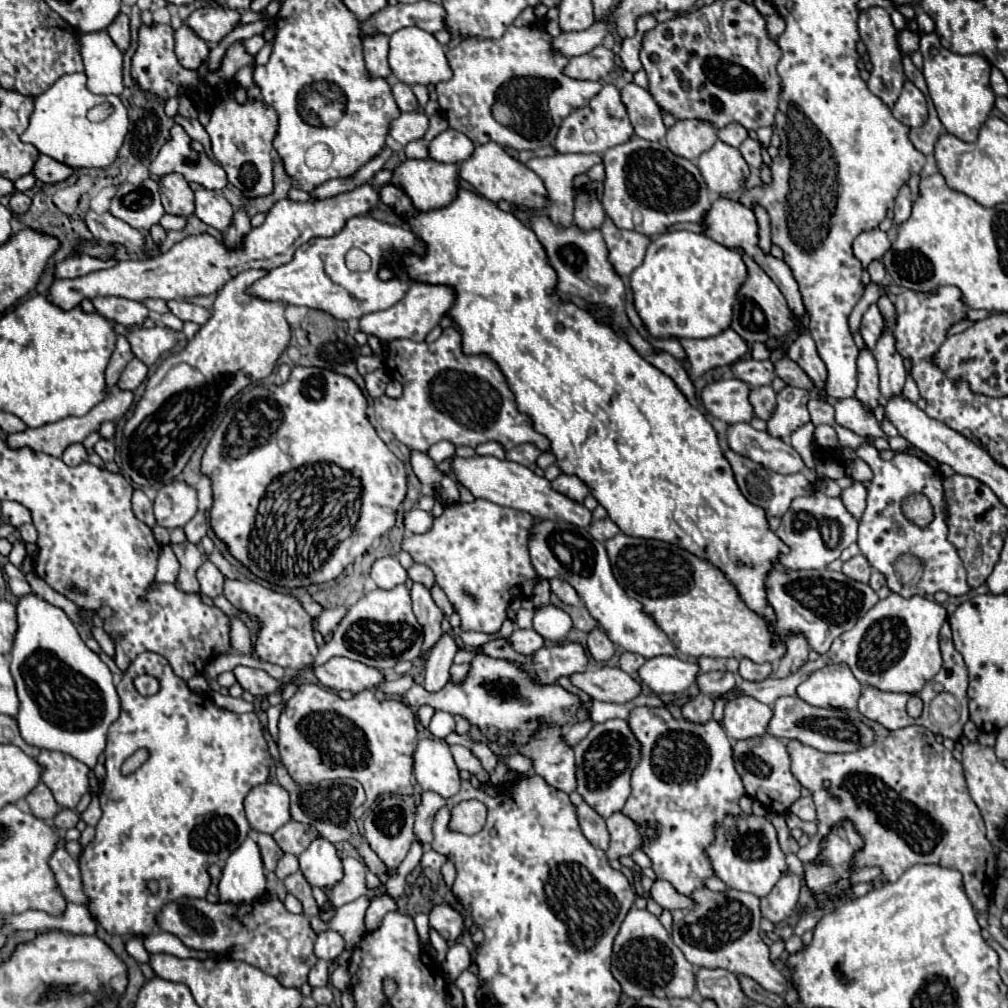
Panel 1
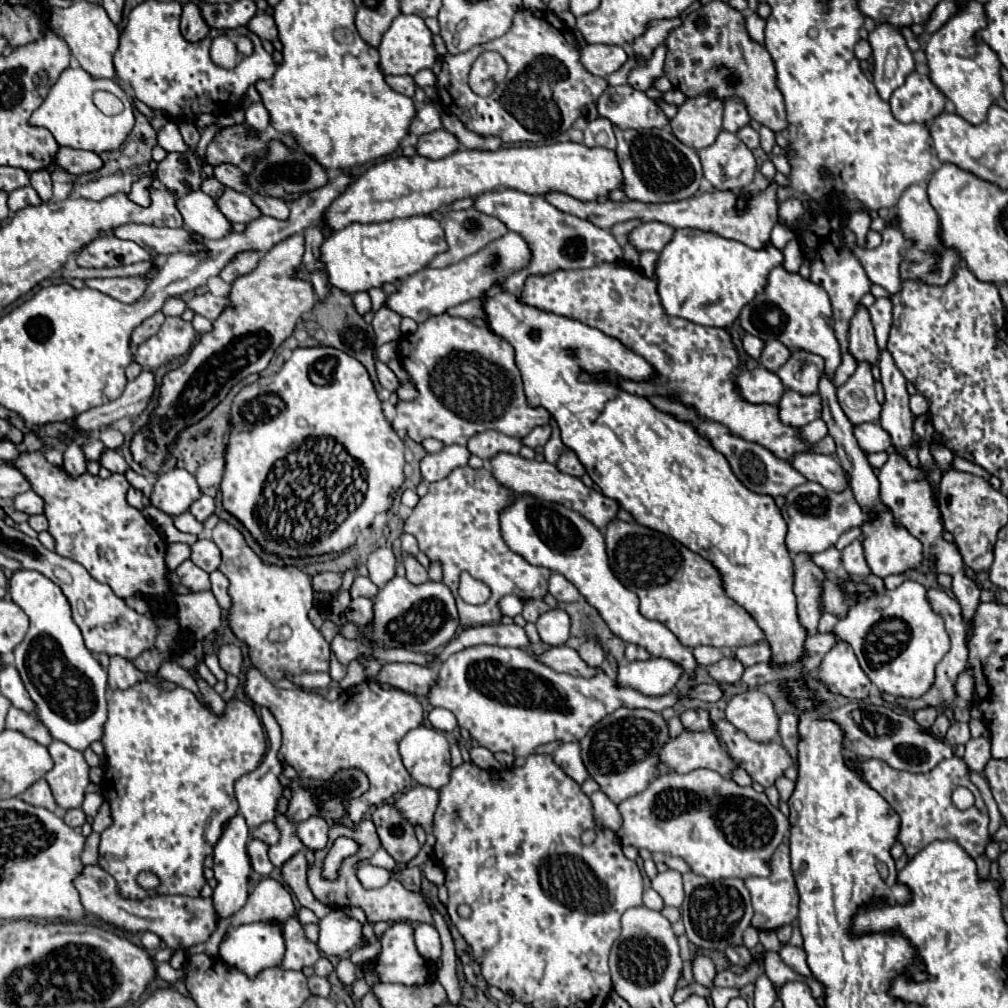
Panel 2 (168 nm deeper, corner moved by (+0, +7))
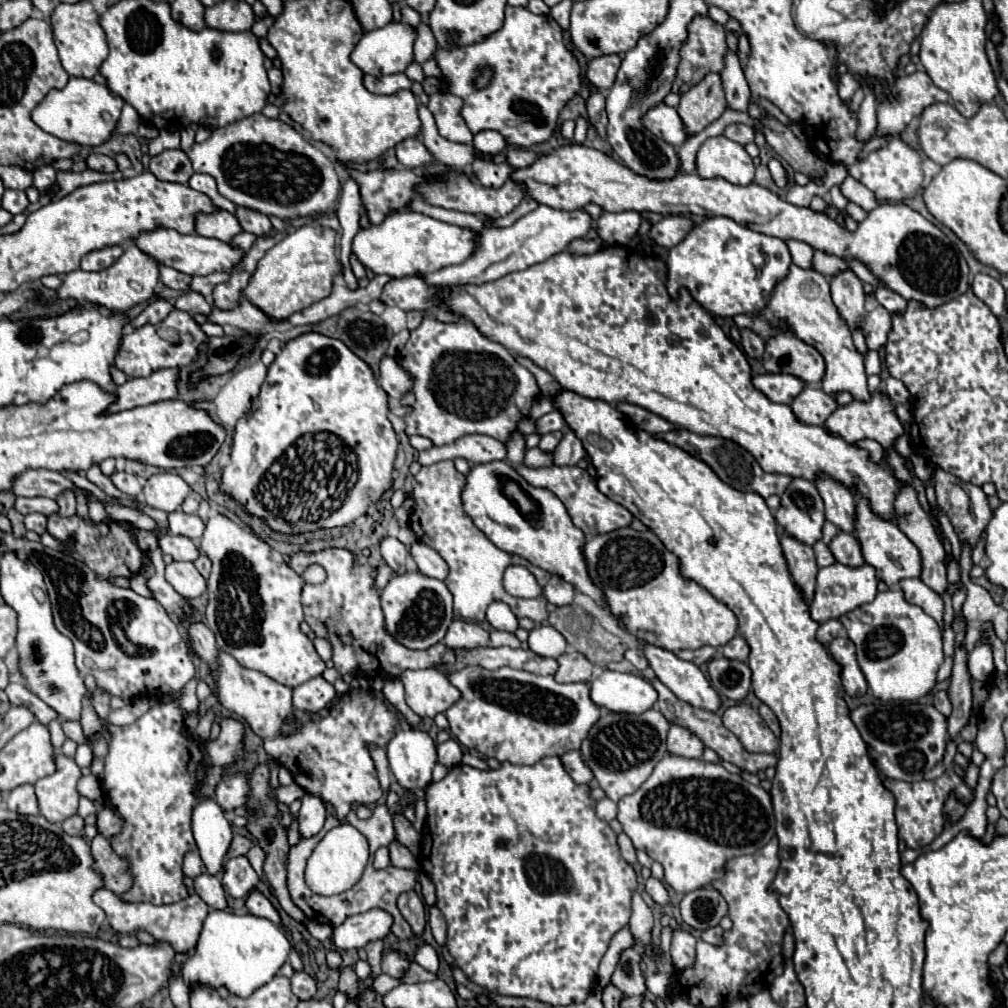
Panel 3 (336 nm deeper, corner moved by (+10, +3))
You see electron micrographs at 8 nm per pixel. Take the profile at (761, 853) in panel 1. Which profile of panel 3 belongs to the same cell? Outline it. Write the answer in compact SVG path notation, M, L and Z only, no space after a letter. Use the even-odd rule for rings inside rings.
M666 753L654 767L644 785L618 801L618 821L636 849L646 851L654 861L664 865L664 881L678 893L688 893L718 879L726 871L726 863L740 855L752 855L774 837L774 811L770 795L756 785L750 785L740 775L728 773L722 765L712 765L700 759L686 759Z

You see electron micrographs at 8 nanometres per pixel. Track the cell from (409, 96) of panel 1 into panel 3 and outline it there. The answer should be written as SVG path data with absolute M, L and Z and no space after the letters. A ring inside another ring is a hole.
M398 73L398 75L386 75L386 77L372 77L372 75L364 75L364 85L370 93L376 93L376 95L392 95L396 91L402 91L402 89L410 89L412 81L404 75L404 73Z

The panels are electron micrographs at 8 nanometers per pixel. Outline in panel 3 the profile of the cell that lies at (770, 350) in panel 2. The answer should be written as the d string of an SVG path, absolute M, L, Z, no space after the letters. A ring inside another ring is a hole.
M744 329L740 333L742 333L742 349L748 355L748 359L762 359L762 355L764 355L764 341L756 333L752 333L748 329Z

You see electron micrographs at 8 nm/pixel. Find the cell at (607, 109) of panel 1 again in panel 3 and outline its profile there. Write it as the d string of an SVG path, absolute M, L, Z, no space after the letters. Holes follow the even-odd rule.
M660 103L656 107L652 107L650 111L646 111L646 115L642 117L642 123L646 123L646 129L654 135L658 135L660 139L664 139L666 143L678 147L686 141L686 131L684 125L676 113L676 109Z

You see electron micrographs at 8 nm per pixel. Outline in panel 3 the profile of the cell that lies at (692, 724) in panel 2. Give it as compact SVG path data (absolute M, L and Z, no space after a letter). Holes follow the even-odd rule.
M672 723L670 731L668 731L668 751L674 753L674 755L700 759L702 751L704 751L704 745L692 731Z

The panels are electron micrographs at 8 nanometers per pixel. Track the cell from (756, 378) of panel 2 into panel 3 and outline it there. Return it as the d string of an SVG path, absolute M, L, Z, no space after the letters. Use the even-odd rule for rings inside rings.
M786 373L756 375L752 377L752 383L758 391L762 391L774 403L790 403L804 387L804 381Z

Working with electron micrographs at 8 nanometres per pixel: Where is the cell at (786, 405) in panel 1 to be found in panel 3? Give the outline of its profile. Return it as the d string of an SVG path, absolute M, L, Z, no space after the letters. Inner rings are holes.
M790 331L768 341L768 351L762 357L768 373L788 373L804 383L818 383L824 377L822 355L794 337Z

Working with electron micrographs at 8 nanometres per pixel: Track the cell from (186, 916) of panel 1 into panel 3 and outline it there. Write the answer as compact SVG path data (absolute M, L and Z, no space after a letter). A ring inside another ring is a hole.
M102 887L98 891L94 891L92 895L94 903L98 907L102 907L102 911L106 913L106 921L108 925L122 935L134 935L138 931L146 931L150 933L156 941L162 943L170 943L174 947L174 951L188 951L192 947L196 947L198 943L198 935L202 931L202 923L204 917L208 913L208 905L198 897L198 895L190 895L178 903L170 903L170 905L152 905L152 903L126 903L122 901L116 893L112 893L110 889Z

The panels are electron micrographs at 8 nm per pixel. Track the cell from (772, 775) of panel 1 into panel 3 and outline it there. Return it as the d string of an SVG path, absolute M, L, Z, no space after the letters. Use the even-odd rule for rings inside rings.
M654 679L652 685L656 687L656 691L658 691L658 695L660 695L660 697L658 697L658 707L660 707L662 715L664 715L670 723L678 723L678 725L690 729L694 735L698 735L700 741L704 743L704 747L716 751L720 759L730 761L730 763L736 765L738 769L748 771L748 773L752 773L752 775L758 775L758 771L766 771L768 767L776 767L776 763L778 763L778 755L776 755L776 753L750 753L750 751L746 751L746 749L742 747L742 743L738 741L738 737L736 737L734 733L730 733L730 731L722 725L722 719L720 719L716 713L690 707L686 701L678 699L668 687L664 687L658 679Z

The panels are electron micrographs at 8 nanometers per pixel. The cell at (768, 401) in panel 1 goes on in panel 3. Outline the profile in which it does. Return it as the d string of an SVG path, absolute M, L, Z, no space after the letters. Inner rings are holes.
M806 385L800 391L800 395L792 399L790 407L800 423L822 425L826 421L826 417L836 411L838 403L834 401L832 395L824 393L822 389L814 389L814 387Z

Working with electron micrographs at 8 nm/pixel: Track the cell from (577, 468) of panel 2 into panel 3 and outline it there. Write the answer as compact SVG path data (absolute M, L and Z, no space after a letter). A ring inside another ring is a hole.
M568 431L564 435L564 439L560 441L560 445L554 449L554 465L574 467L584 455L586 455L586 451L584 451L582 443L576 439L576 435L572 431Z

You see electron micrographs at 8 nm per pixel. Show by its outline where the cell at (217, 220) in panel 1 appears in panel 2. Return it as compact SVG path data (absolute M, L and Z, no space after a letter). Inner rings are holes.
M226 189L224 195L216 203L220 203L220 211L224 211L224 215L228 215L228 219L232 223L246 225L246 223L262 217L260 209L252 203L252 199L246 193L240 193L234 189Z

